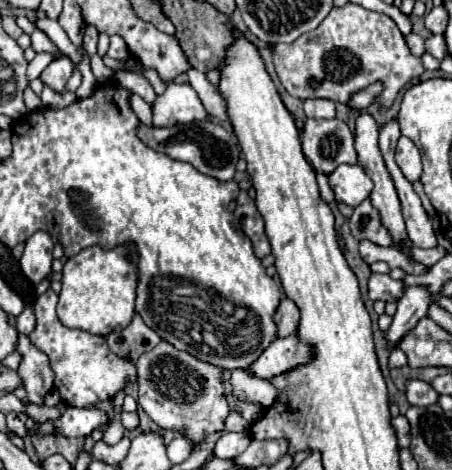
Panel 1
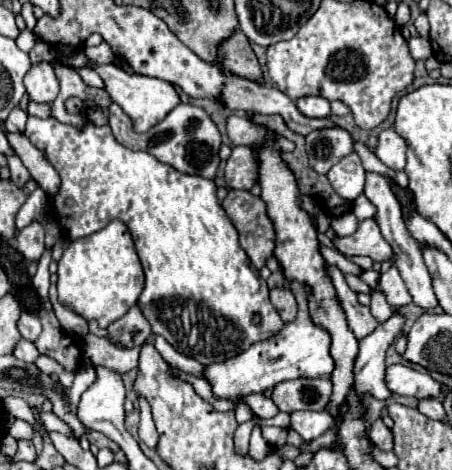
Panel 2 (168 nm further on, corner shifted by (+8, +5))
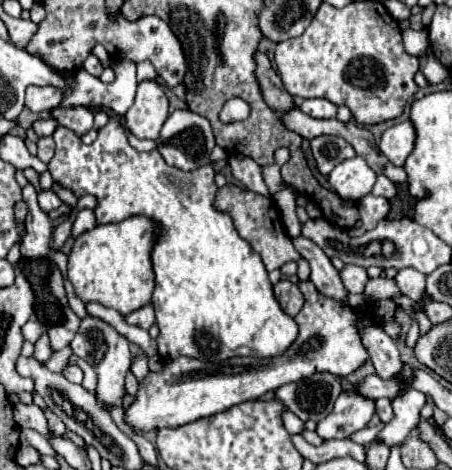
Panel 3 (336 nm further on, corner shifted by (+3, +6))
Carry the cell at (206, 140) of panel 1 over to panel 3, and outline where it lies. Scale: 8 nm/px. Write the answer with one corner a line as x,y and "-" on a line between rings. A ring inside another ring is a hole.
183,109
183,111
175,111
169,115
169,119
165,121
165,125
161,129
157,143
159,143
157,149
163,155
167,165
183,169
183,171
193,171
201,165
211,163
209,155
215,147
215,137
213,137
211,125
209,125
209,121
205,121
205,117
201,117
189,109

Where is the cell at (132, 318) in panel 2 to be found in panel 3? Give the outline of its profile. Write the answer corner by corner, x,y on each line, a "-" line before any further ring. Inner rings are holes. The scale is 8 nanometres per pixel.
145,305
145,307
129,313
129,315
125,317
125,321
127,321
129,325
137,325
137,327
141,327
141,329
149,329
149,327
155,323
155,311
153,311
151,305

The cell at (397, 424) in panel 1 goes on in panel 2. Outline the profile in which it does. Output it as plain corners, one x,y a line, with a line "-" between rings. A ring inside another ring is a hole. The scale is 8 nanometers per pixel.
380,418
376,422
372,422
368,436
370,436
372,444
380,450
392,450
392,446
394,446
394,432

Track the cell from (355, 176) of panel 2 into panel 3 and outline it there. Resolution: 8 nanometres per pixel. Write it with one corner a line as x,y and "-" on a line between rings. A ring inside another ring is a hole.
357,155
339,163
327,179
341,199
359,201
361,197
371,193
375,185
375,171
365,163
363,157

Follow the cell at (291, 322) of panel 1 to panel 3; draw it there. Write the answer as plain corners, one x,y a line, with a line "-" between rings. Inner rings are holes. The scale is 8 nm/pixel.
283,279
275,285
275,297
281,303
281,309
291,317
295,317
303,307
303,295
299,291
299,285
291,283
287,279

